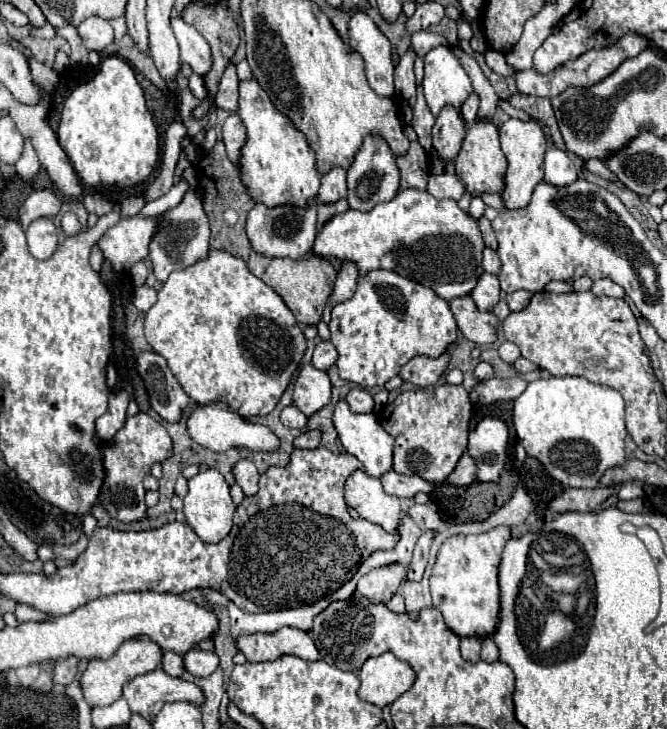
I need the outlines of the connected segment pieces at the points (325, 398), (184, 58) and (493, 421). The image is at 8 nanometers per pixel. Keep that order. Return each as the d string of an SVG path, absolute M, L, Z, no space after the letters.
M305 364L297 376L293 390L293 404L311 416L331 402L331 380L325 370L317 370L313 364Z
M181 16L171 18L171 28L179 42L181 62L189 64L195 74L207 74L211 68L211 50L205 38L193 26L183 22Z
M483 418L469 432L467 454L477 462L479 482L497 482L507 462L509 430L499 418Z

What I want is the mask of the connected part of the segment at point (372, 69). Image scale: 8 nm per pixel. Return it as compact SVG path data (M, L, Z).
M357 10L349 18L349 50L359 52L365 62L365 72L369 86L379 96L393 96L393 58L391 58L391 42L377 28L377 24L363 12Z

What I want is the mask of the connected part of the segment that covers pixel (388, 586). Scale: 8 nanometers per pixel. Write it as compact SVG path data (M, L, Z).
M389 564L383 568L375 568L357 582L357 592L373 604L377 604L377 602L385 604L405 582L405 576L407 576L407 572L401 564Z

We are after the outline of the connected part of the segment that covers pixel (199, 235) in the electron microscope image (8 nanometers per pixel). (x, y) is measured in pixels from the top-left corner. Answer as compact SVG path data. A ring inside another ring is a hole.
M189 188L185 192L183 200L175 208L169 208L167 212L163 212L157 222L157 230L155 230L151 244L149 244L149 260L153 266L155 278L159 282L165 282L171 272L189 268L195 262L205 260L207 252L209 252L209 236L211 236L209 218L203 210L203 202L195 194L195 190Z

